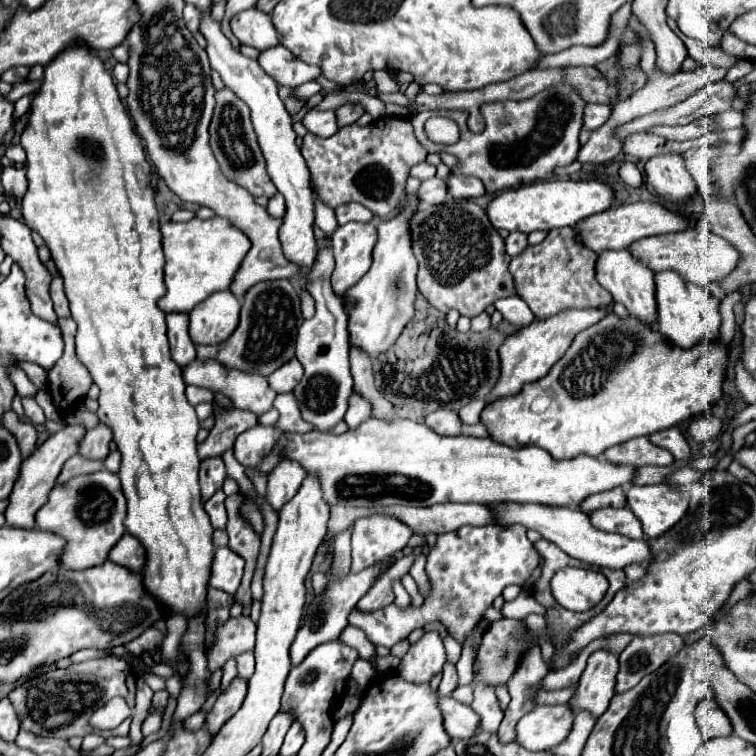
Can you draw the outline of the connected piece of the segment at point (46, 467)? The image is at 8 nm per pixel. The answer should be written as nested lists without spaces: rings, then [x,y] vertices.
[[[80,424],[64,426],[60,432],[56,432],[54,436],[50,436],[44,444],[40,444],[32,452],[30,458],[26,458],[22,462],[20,476],[14,482],[14,488],[12,488],[10,496],[8,496],[8,508],[4,510],[8,526],[24,528],[24,530],[36,528],[36,524],[34,524],[34,510],[38,510],[38,506],[42,506],[42,502],[46,502],[46,494],[48,494],[48,490],[54,488],[56,478],[58,478],[64,462],[68,458],[72,458],[74,454],[78,454],[78,444],[84,438],[84,434],[86,434],[86,428],[80,426]]]

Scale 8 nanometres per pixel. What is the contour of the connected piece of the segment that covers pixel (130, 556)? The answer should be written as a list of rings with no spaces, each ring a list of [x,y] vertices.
[[[124,534],[120,542],[116,542],[116,546],[108,552],[108,560],[138,574],[144,566],[144,550],[134,536]]]

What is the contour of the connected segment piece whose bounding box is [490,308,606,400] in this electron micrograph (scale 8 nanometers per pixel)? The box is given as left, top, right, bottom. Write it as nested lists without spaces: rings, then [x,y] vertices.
[[[564,310],[558,312],[556,316],[550,316],[546,320],[534,320],[530,326],[518,330],[516,334],[508,336],[504,344],[500,346],[500,362],[502,362],[502,374],[498,384],[492,390],[492,400],[500,396],[512,396],[522,390],[526,382],[534,382],[544,378],[550,368],[564,356],[564,352],[570,348],[572,340],[576,338],[578,332],[594,326],[606,316],[604,310]]]

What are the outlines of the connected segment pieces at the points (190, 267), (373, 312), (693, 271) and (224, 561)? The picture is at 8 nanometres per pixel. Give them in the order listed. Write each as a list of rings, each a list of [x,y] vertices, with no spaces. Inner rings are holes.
[[[226,218],[190,220],[190,222],[166,222],[162,224],[162,248],[164,248],[164,300],[158,300],[158,308],[166,314],[190,312],[198,302],[214,292],[228,290],[234,270],[238,270],[242,258],[250,250],[250,240],[230,226]]]
[[[416,194],[406,196],[404,208],[400,208],[392,218],[378,224],[378,242],[374,246],[374,262],[370,270],[354,284],[346,294],[356,300],[356,306],[348,312],[348,330],[354,346],[364,348],[370,358],[388,350],[396,338],[402,334],[408,320],[414,316],[414,296],[416,296],[416,272],[418,262],[412,254],[412,234],[410,220],[420,208]]]
[[[682,230],[682,232],[674,232],[674,234],[642,238],[634,244],[630,244],[628,252],[654,272],[674,270],[682,278],[686,278],[688,282],[694,282],[698,286],[706,286],[710,282],[716,282],[716,280],[728,276],[738,264],[738,252],[730,246],[730,242],[716,236],[712,230],[704,230],[704,232]]]
[[[228,546],[216,548],[210,586],[234,594],[242,578],[242,568],[244,568],[244,560],[238,554],[234,554]]]

